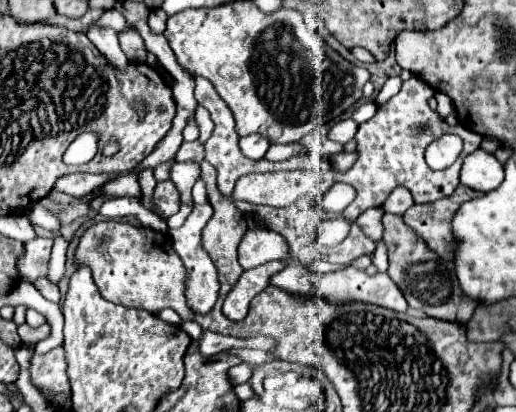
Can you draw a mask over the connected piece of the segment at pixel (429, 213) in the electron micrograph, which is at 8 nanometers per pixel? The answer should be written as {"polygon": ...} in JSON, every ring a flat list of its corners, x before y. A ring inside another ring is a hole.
{"polygon":[[460,184,452,196,434,204,412,204,404,214,404,220,408,226,412,226,412,230,416,230,418,236,424,238,424,242,428,242,430,250,446,260,452,260,458,246,452,234,452,218,464,202,478,196,482,194]]}

